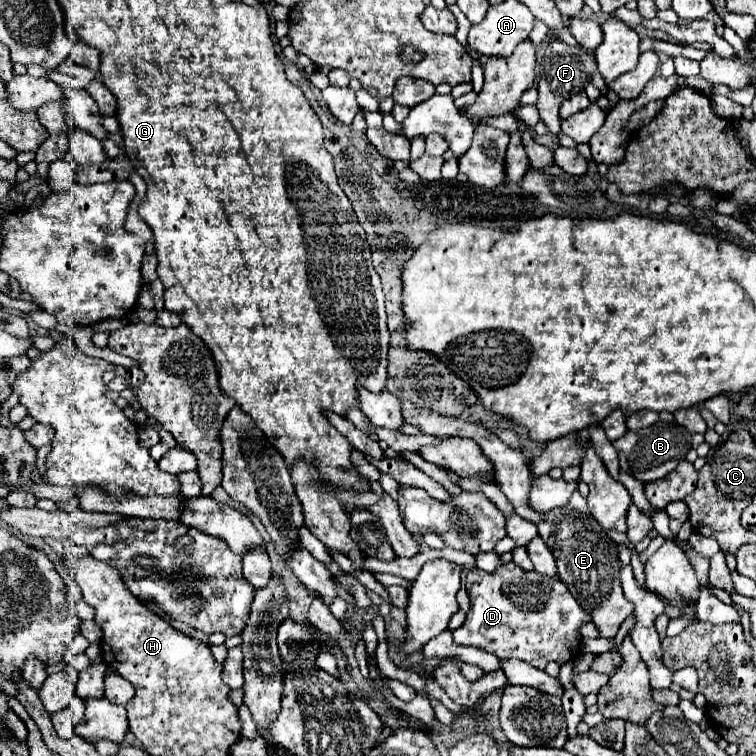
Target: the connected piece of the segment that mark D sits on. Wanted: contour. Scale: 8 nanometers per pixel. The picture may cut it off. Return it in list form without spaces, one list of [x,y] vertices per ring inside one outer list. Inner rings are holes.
[[[514,562],[500,566],[500,570],[494,572],[484,572],[478,568],[472,568],[466,574],[466,590],[470,594],[470,610],[466,614],[466,620],[460,628],[456,628],[454,640],[458,644],[466,646],[476,646],[486,652],[492,652],[500,658],[520,658],[528,664],[532,664],[538,670],[544,670],[548,662],[566,662],[570,658],[576,658],[580,652],[580,626],[588,622],[588,612],[576,602],[576,598],[568,592],[564,582],[560,578],[550,580],[550,590],[528,590],[526,580],[524,580],[524,570],[520,570]]]

